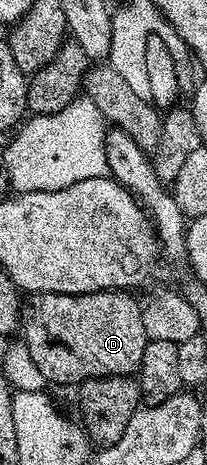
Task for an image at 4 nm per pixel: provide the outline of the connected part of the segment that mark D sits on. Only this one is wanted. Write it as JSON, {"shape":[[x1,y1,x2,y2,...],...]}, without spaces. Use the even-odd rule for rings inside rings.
{"shape":[[111,290,83,296,35,292,25,297,20,336,47,382,77,386,88,378,137,373,147,337,143,305,130,296,126,290]]}

